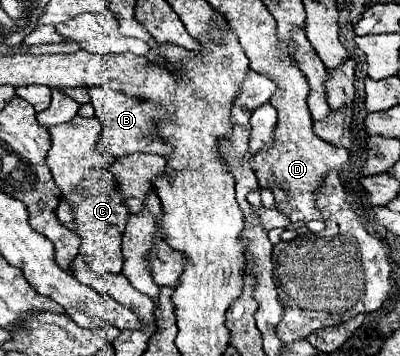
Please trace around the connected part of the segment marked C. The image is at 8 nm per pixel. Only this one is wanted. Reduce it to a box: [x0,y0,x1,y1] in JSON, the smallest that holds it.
[47,117,129,275]

